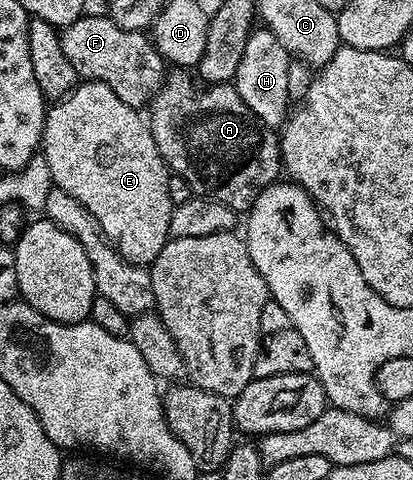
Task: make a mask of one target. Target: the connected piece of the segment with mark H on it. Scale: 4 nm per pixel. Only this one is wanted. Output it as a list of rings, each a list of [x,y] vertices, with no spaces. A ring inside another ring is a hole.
[[[266,26],[256,27],[249,42],[245,42],[245,54],[241,54],[241,66],[237,66],[233,83],[245,106],[249,106],[249,110],[253,110],[255,117],[267,128],[279,130],[287,123],[290,101],[289,68],[292,61],[291,53],[285,50],[285,46],[281,46],[281,42],[277,42],[277,38]]]

